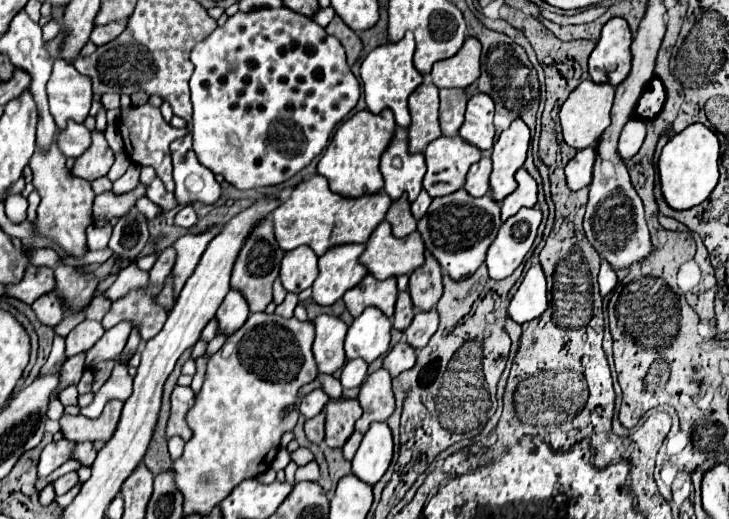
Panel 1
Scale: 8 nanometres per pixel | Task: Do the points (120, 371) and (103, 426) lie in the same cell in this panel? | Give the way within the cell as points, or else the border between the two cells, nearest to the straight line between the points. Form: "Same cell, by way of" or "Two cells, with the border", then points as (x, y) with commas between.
Two cells, with the border (81, 413), (91, 418), (98, 418), (103, 413), (103, 409), (107, 405), (107, 402), (109, 402), (109, 400), (119, 399), (124, 401)

